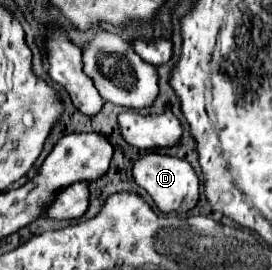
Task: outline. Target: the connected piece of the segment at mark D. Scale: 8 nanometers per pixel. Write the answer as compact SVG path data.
M148 153L134 163L134 179L140 187L148 191L162 213L186 213L198 205L200 199L200 181L192 169L192 165L184 159L176 159L170 155Z

